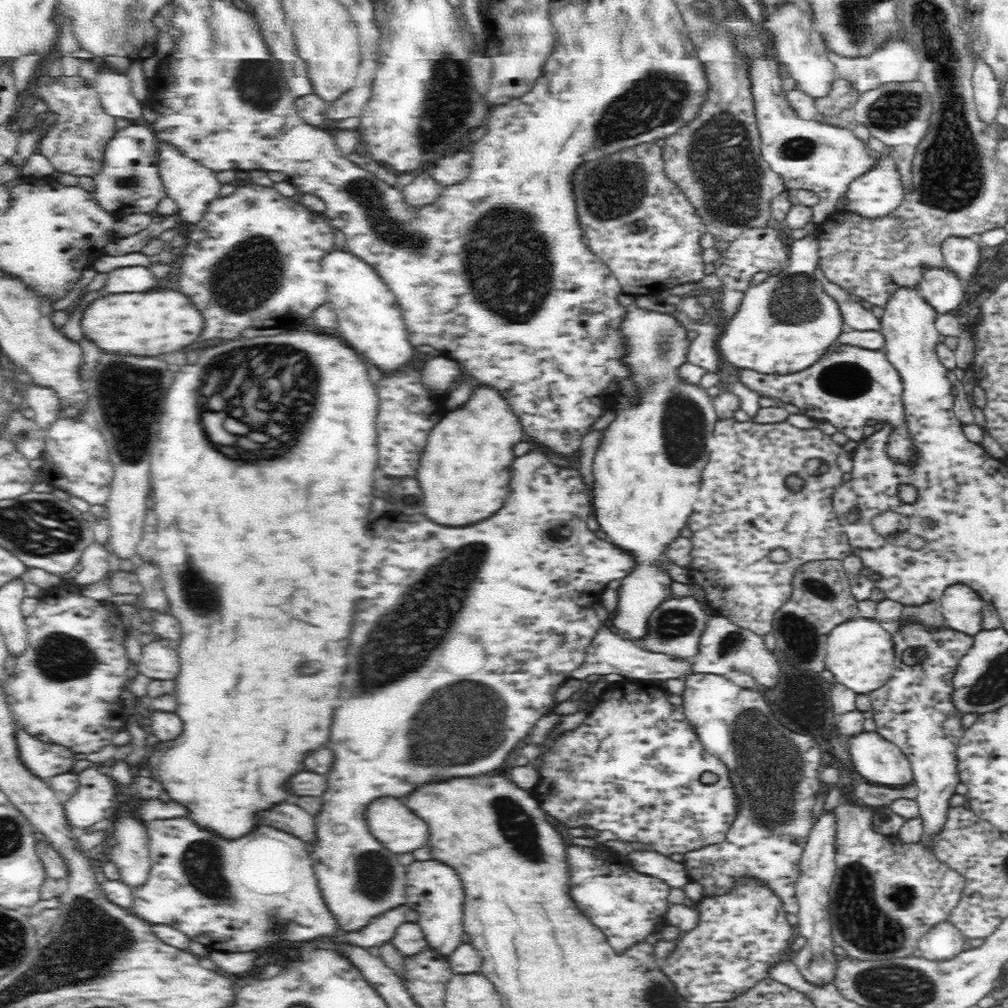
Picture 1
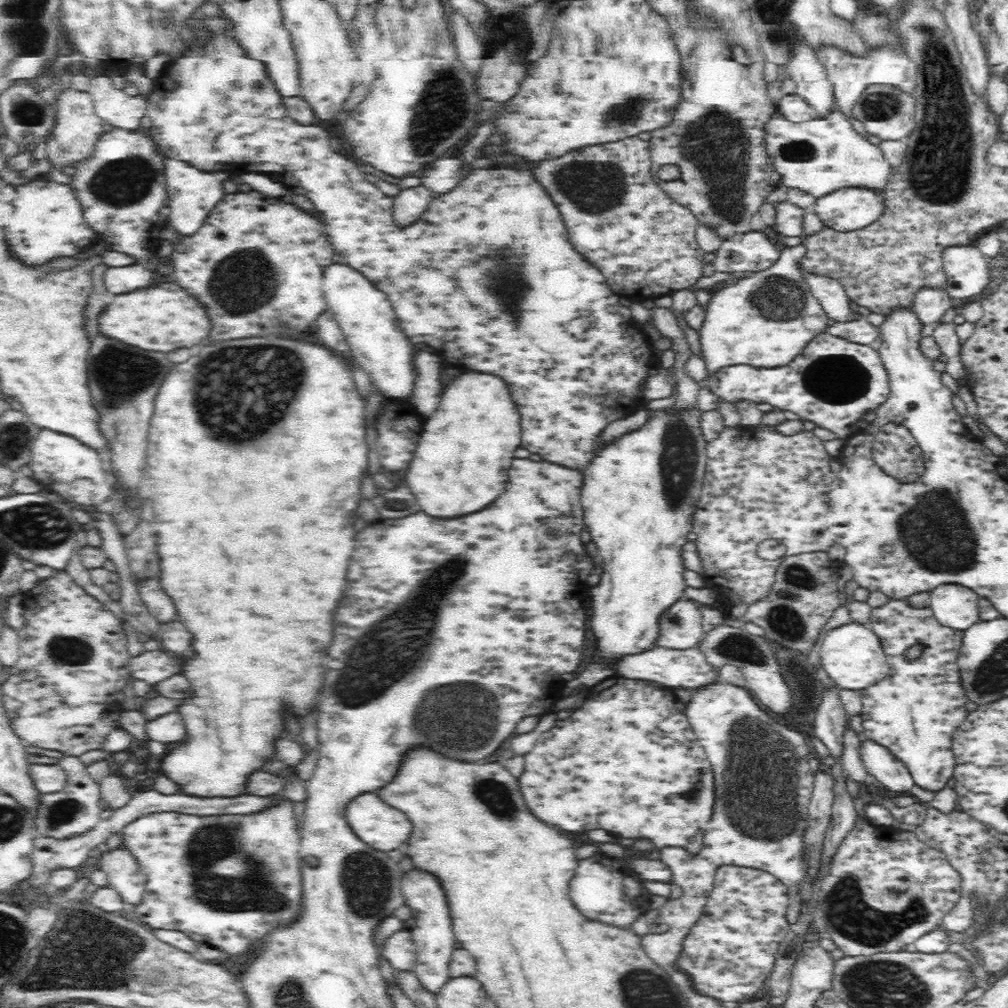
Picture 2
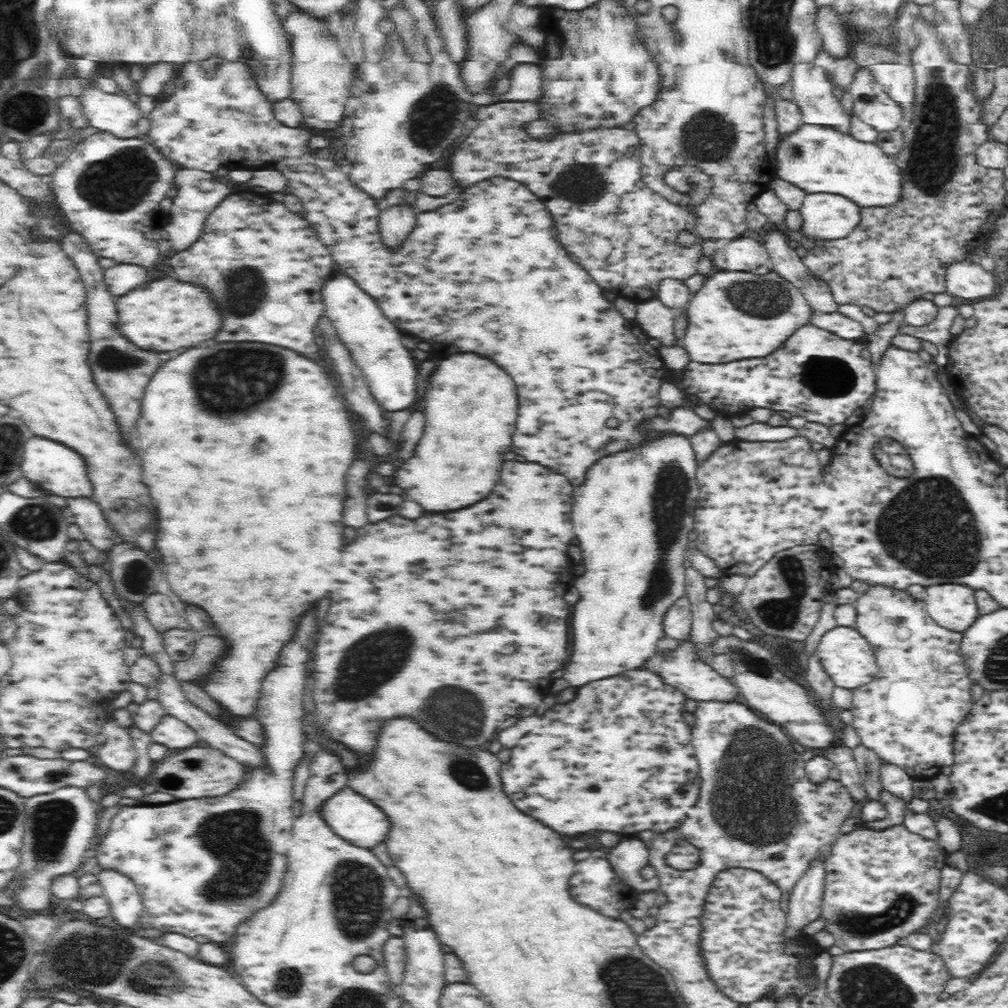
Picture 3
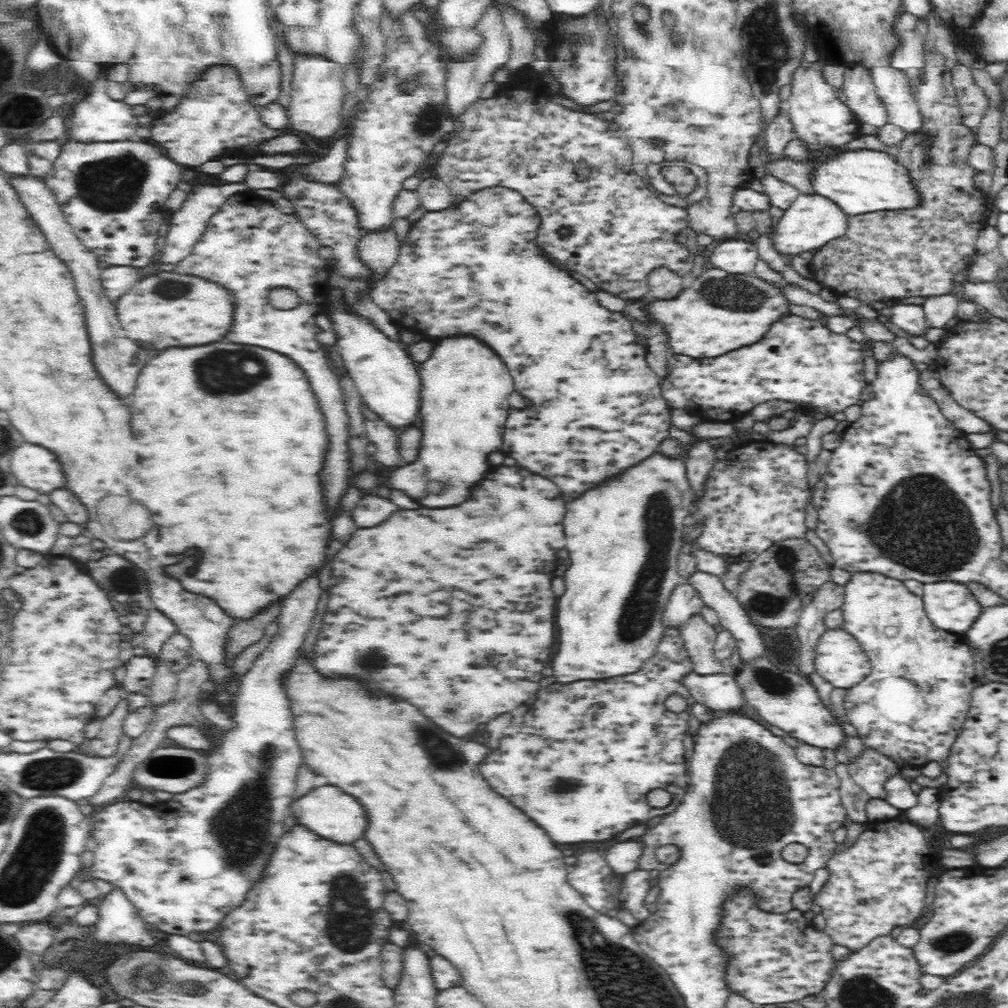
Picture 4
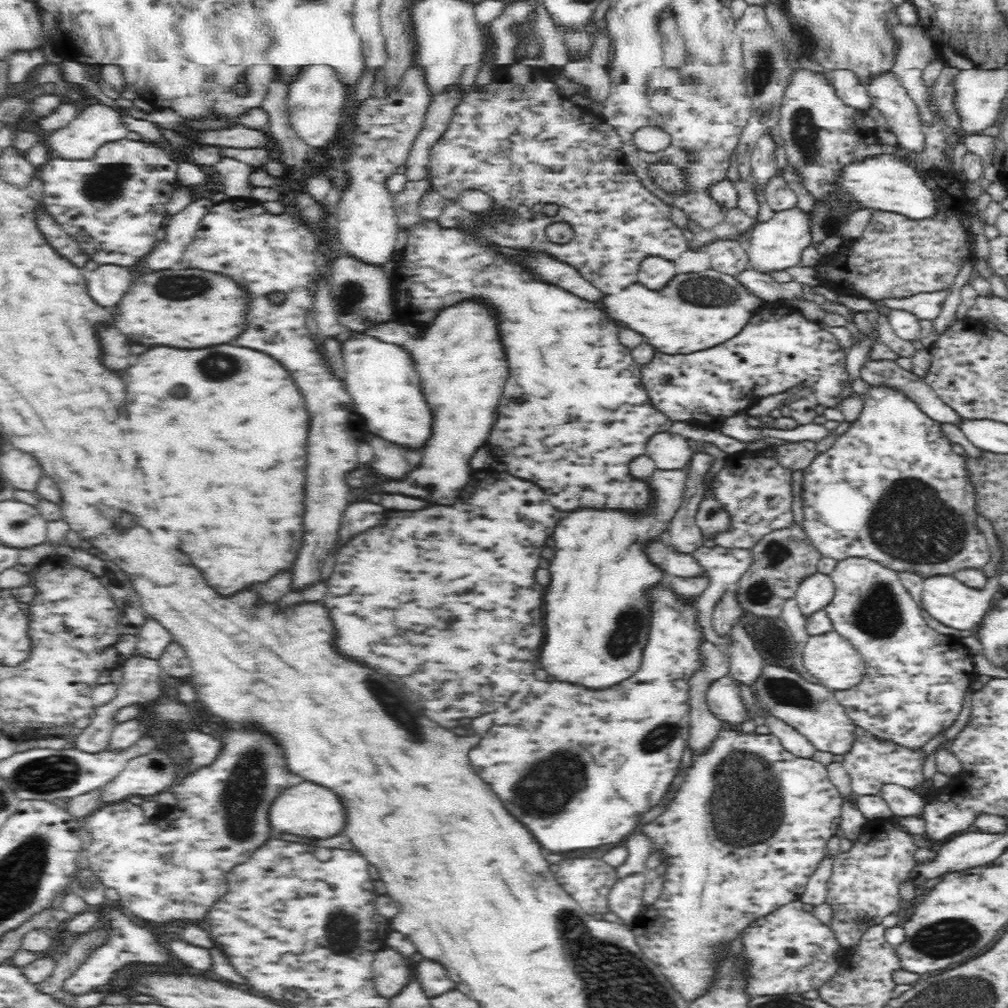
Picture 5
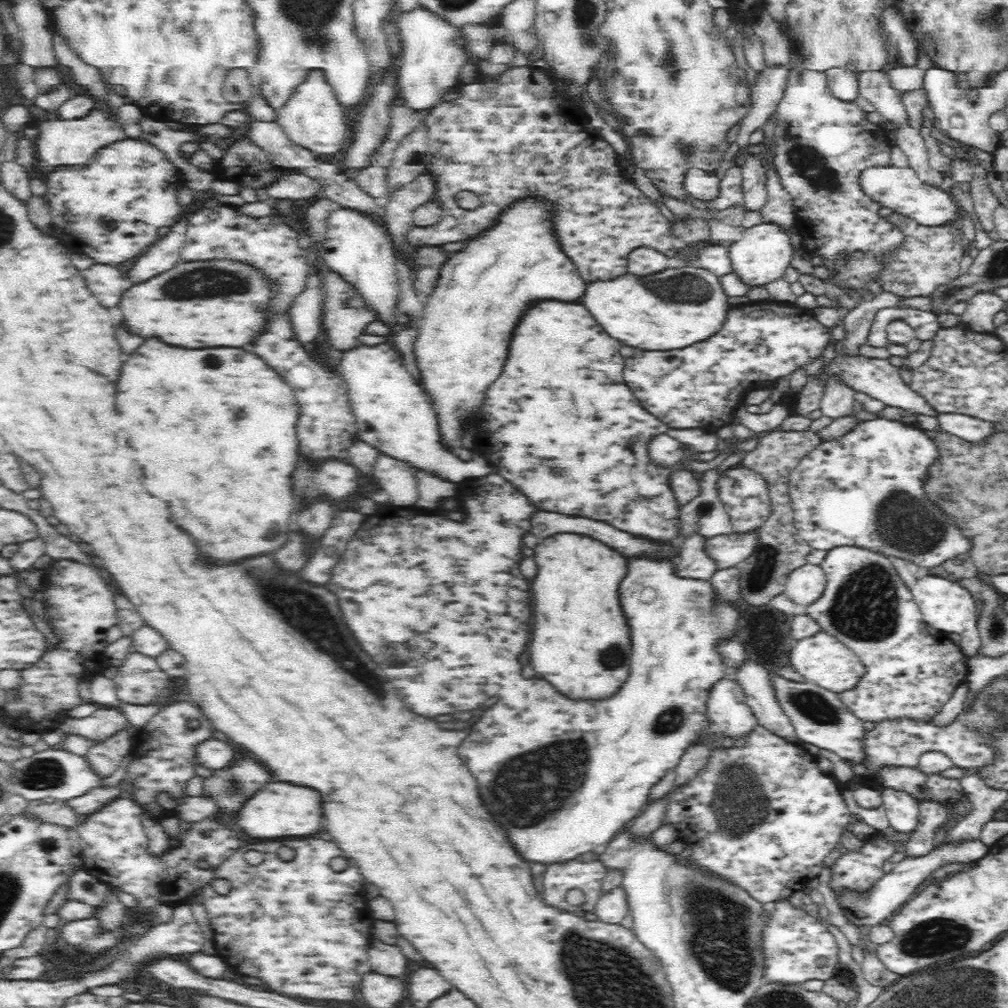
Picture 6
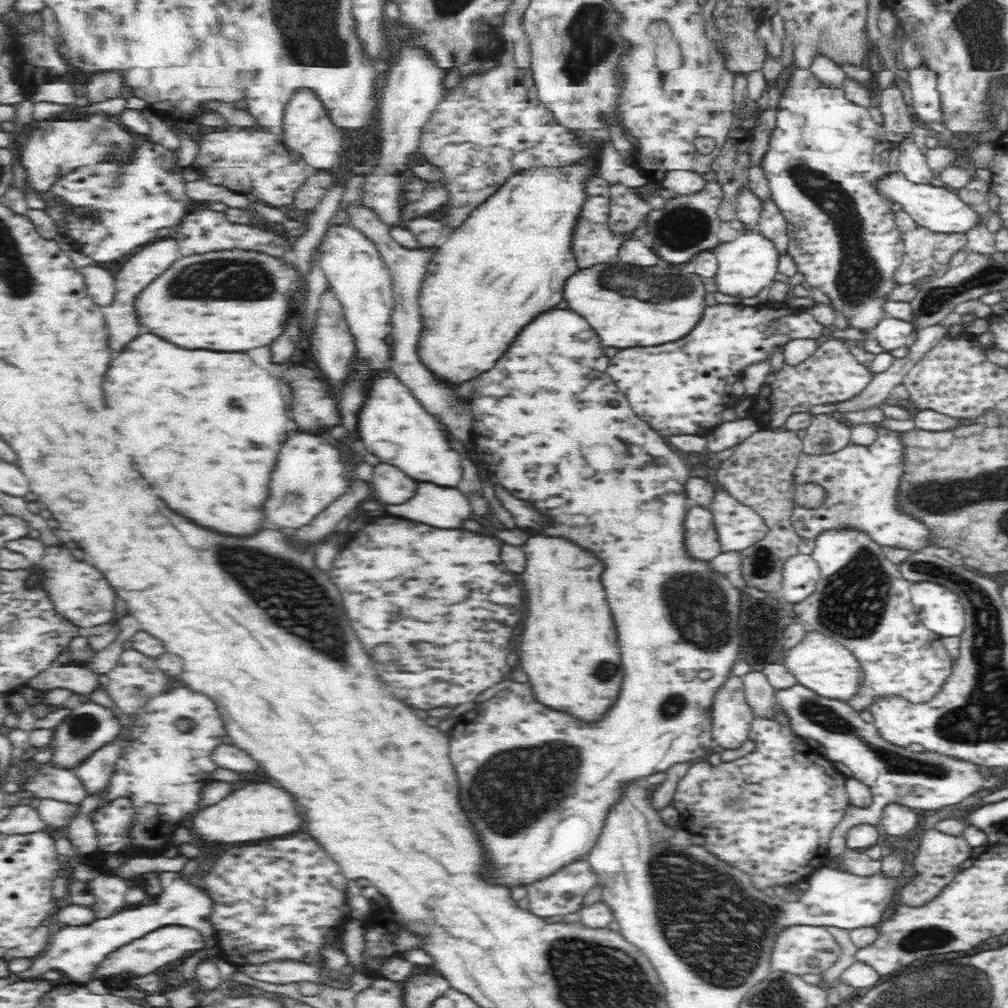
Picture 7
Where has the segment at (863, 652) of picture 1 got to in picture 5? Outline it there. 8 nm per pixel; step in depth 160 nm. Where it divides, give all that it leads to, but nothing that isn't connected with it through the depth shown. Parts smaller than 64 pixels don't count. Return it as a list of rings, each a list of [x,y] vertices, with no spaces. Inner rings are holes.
[[[833,630],[826,634],[808,635],[804,652],[802,652],[802,666],[812,678],[816,678],[817,682],[837,693],[856,686],[864,679],[863,676],[867,672],[867,666],[860,653],[848,640],[841,638]]]

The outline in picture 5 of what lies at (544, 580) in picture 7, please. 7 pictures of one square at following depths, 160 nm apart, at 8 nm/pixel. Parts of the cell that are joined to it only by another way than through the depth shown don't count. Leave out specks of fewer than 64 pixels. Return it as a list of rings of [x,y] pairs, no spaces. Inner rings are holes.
[[[656,469],[648,483],[654,491],[656,506],[646,518],[628,520],[628,516],[616,516],[616,512],[574,512],[562,526],[554,528],[554,558],[548,564],[550,582],[544,592],[544,644],[540,648],[540,668],[560,682],[570,682],[590,690],[604,690],[630,678],[640,666],[642,647],[645,645],[649,620],[644,620],[647,610],[645,590],[665,579],[665,573],[654,566],[644,555],[644,542],[652,537],[666,535],[671,516],[680,508],[686,494],[687,469]]]

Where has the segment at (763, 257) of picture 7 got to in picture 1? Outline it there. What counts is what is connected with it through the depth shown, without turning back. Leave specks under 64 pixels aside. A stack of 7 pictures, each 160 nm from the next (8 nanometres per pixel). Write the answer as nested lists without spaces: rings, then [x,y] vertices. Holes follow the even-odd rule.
[[[884,156],[878,160],[878,166],[847,186],[842,211],[838,212],[855,214],[866,220],[888,216],[900,204],[905,191],[899,174],[889,157]]]

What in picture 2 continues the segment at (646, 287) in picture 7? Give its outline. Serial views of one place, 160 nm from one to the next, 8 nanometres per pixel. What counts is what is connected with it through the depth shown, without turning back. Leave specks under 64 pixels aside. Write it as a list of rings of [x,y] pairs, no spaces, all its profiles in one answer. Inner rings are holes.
[[[803,244],[782,248],[770,268],[712,290],[704,306],[702,328],[698,330],[701,359],[709,374],[735,364],[758,368],[786,364],[816,334],[826,332],[830,318],[800,275],[799,260],[804,250]]]

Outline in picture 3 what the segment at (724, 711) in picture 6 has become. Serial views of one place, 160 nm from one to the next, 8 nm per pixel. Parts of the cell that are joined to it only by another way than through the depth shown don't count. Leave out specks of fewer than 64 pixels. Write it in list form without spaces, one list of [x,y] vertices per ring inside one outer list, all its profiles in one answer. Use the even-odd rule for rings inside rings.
[[[689,641],[681,642],[676,650],[657,653],[644,666],[658,670],[664,676],[664,682],[679,688],[688,698],[698,702],[734,702],[739,696],[738,687],[730,677],[722,676],[710,664],[700,662],[694,656],[693,644]]]

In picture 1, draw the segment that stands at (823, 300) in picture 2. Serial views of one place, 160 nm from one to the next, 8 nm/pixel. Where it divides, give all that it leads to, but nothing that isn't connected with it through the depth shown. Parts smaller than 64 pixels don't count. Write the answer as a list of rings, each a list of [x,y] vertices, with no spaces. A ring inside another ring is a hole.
[[[824,280],[824,293],[838,303],[844,328],[847,330],[880,330],[879,319],[876,318],[872,311],[861,306],[860,303],[854,302],[852,296],[846,288]]]

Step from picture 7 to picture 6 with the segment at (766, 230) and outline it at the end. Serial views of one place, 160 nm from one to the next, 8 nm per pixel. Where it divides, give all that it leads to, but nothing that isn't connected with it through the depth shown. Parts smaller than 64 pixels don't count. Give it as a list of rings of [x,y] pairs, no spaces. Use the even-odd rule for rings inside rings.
[[[773,167],[767,171],[765,185],[767,201],[764,204],[764,208],[759,210],[760,214],[762,214],[762,224],[773,224],[773,226],[779,226],[781,230],[786,231],[793,230],[795,227],[792,199],[781,188],[779,178],[777,178]]]

